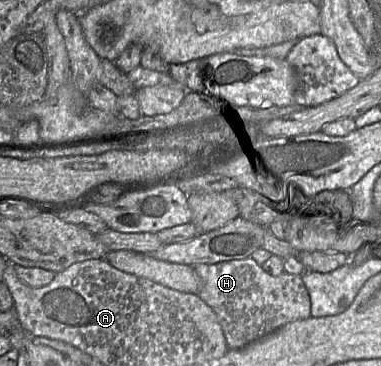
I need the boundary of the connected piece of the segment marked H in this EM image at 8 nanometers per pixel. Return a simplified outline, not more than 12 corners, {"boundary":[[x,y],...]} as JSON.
{"boundary":[[194,267],[229,349],[311,316],[301,275]]}

